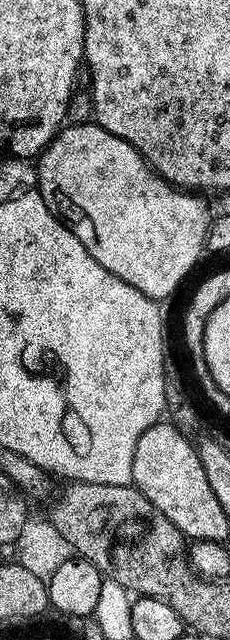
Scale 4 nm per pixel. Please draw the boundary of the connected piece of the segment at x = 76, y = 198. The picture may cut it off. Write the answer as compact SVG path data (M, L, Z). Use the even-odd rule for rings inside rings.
M88 122L86 124L67 124L59 129L59 133L49 142L49 146L37 157L39 197L45 202L45 206L71 233L79 239L81 246L85 246L87 253L91 255L109 274L115 274L123 282L127 282L141 294L145 294L150 300L163 302L166 296L171 296L179 288L179 283L190 274L195 268L195 263L199 260L199 255L204 255L207 228L211 224L213 212L207 209L207 204L202 195L193 192L184 192L182 188L176 188L167 180L163 180L156 172L147 165L147 159L140 154L129 142L109 134L97 123Z

